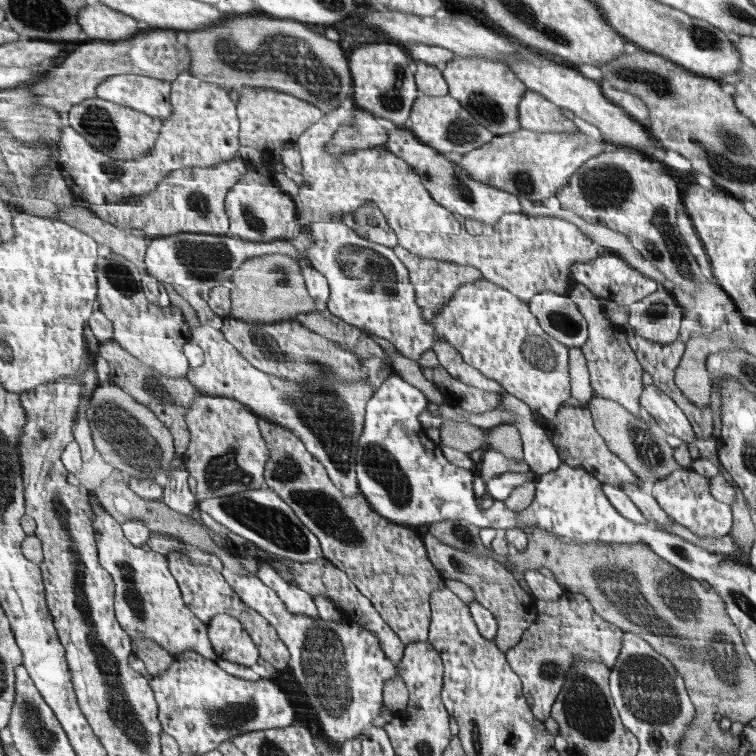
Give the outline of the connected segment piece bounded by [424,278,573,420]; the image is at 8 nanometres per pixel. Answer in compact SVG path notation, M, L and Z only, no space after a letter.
M487 278L474 284L465 284L449 302L448 306L435 315L424 312L424 316L436 327L437 336L445 337L451 345L461 351L467 364L478 368L490 380L498 381L508 393L526 402L535 412L546 419L554 419L559 409L573 398L571 376L569 376L569 347L542 328L538 317L530 310L530 304L499 287Z

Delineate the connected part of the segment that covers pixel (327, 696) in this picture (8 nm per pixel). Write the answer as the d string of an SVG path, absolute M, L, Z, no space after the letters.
M227 568L222 573L247 606L270 620L290 649L290 667L320 719L323 736L337 747L360 738L373 720L381 716L387 680L399 674L398 665L383 652L379 637L359 623L343 619L331 622L291 612L278 592L256 574L243 575Z

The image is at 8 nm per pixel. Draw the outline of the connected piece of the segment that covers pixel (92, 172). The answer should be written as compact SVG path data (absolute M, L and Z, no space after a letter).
M185 72L172 82L172 102L175 111L163 120L162 134L157 144L150 154L140 159L126 161L111 158L67 124L59 142L57 162L72 193L90 204L127 203L155 191L159 181L174 170L215 167L235 158L242 145L241 120L238 103L233 102L227 89Z

